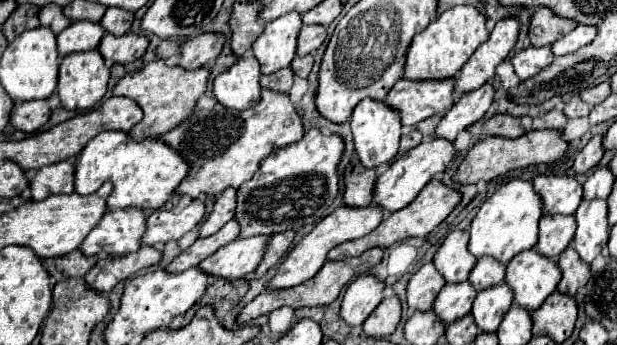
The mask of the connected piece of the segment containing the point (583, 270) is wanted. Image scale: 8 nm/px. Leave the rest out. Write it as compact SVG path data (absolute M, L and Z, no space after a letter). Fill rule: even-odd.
M565 248L565 252L559 256L557 266L561 268L561 282L557 284L557 290L565 296L575 296L579 286L585 286L591 272L589 272L589 264L583 264L583 260L579 260L579 254L575 252L575 248Z

